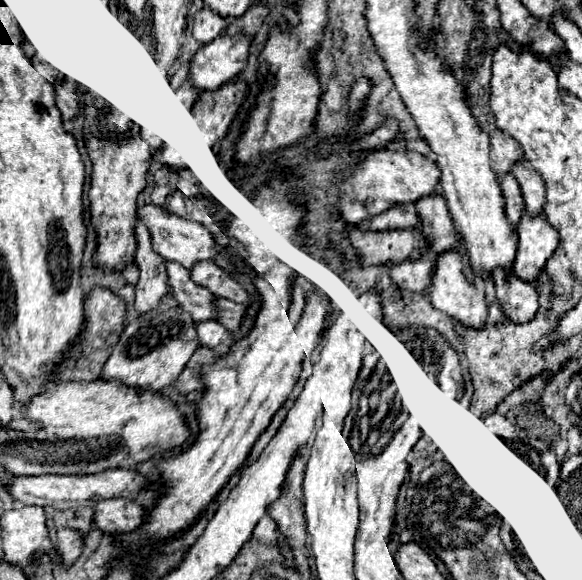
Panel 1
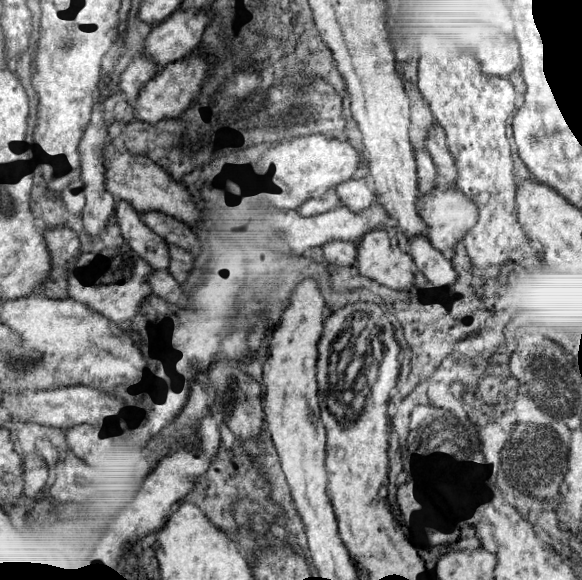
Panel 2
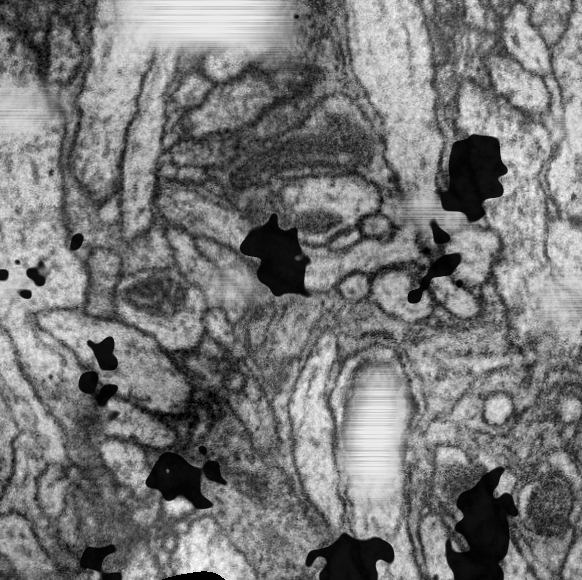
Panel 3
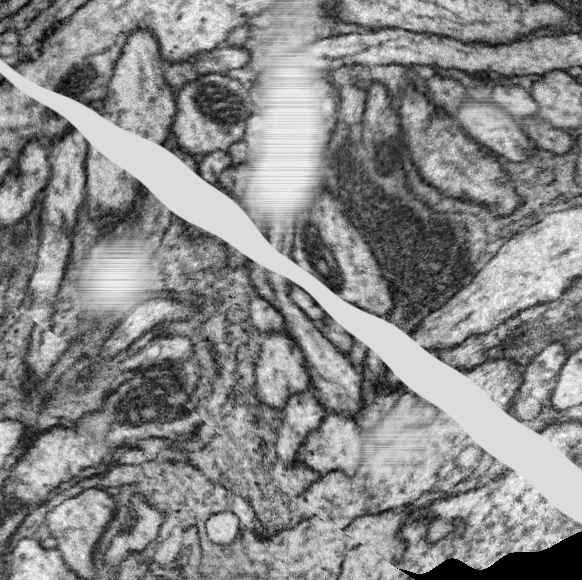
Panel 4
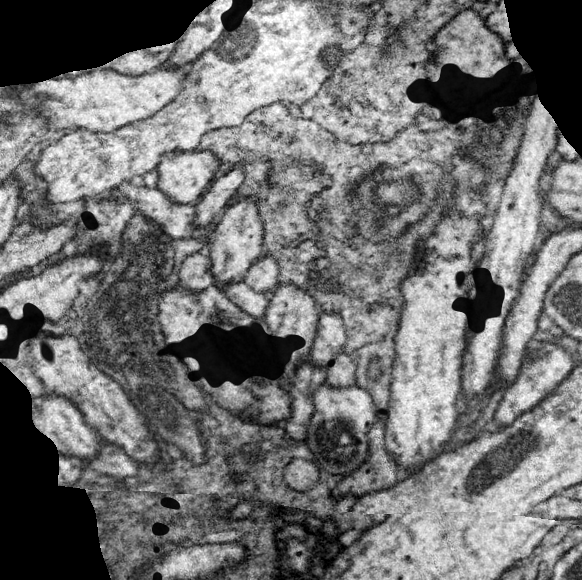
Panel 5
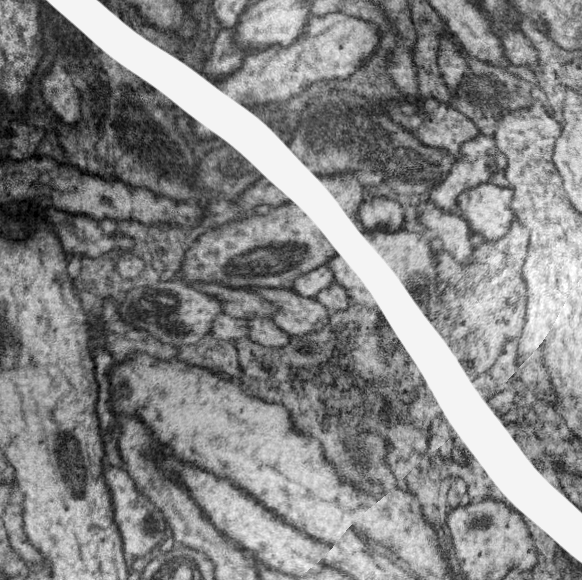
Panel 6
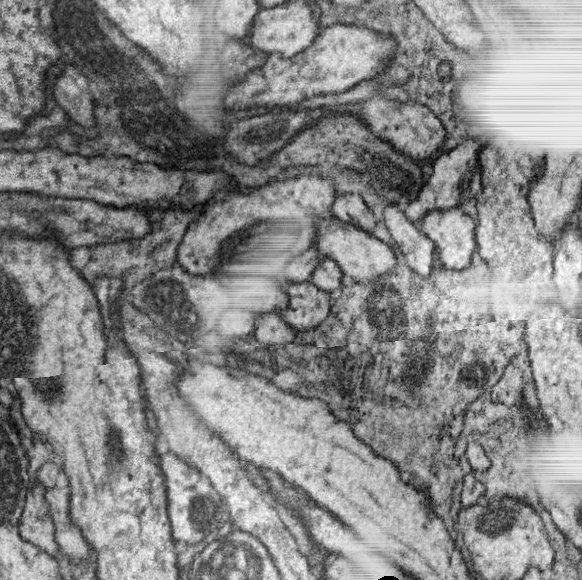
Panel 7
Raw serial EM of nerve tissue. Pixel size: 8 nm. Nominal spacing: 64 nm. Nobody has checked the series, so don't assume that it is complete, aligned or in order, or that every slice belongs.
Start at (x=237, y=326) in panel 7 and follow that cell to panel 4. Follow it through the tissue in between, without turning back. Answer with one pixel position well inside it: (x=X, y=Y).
(x=210, y=170)

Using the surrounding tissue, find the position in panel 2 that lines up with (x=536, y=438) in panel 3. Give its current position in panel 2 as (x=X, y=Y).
(x=513, y=395)

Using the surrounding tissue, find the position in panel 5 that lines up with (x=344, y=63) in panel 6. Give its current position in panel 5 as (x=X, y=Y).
(x=68, y=341)

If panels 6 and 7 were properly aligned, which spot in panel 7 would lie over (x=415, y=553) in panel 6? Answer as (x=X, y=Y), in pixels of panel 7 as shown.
(x=419, y=551)

